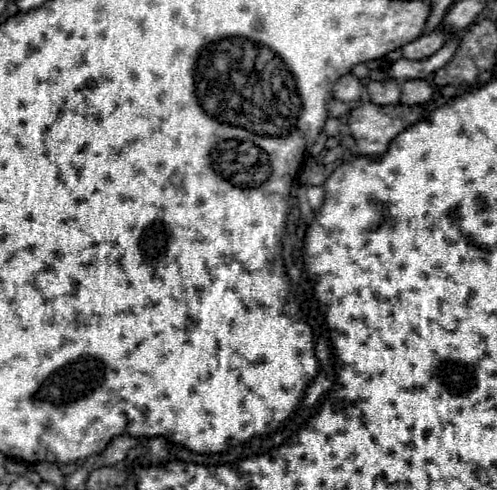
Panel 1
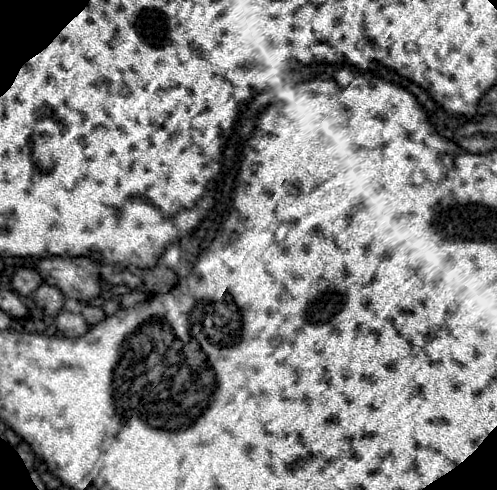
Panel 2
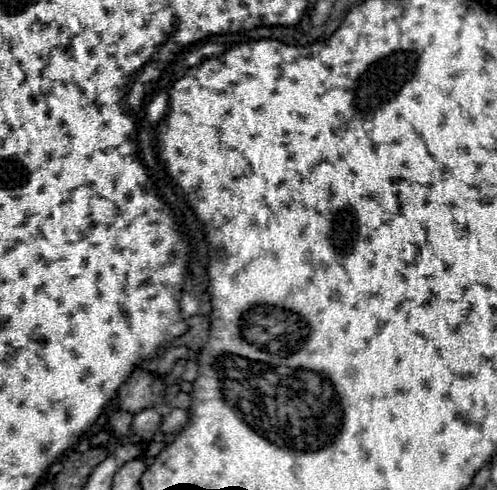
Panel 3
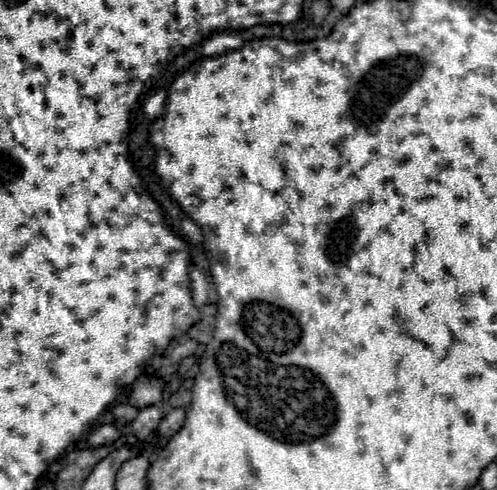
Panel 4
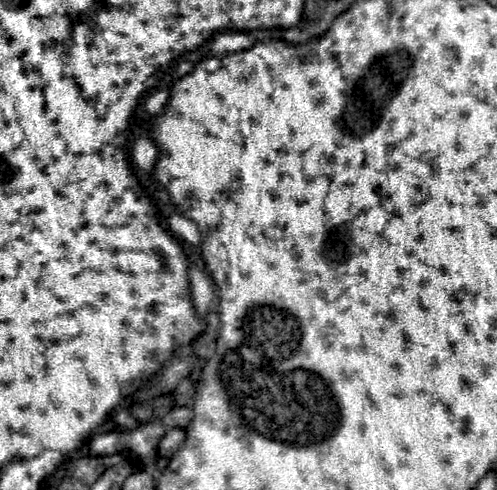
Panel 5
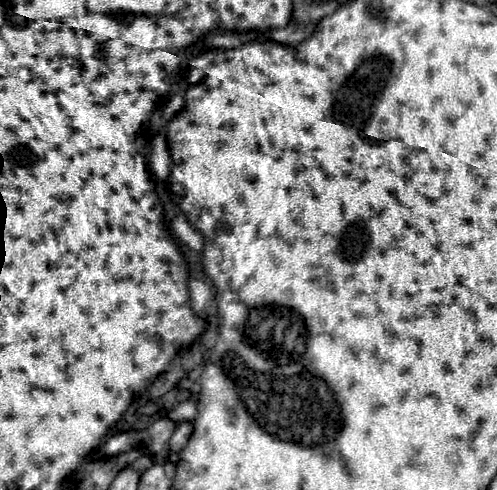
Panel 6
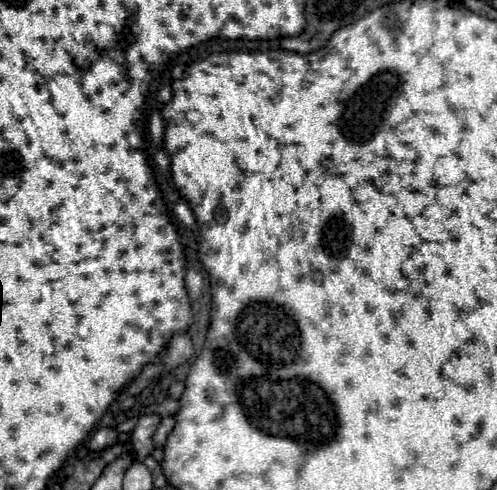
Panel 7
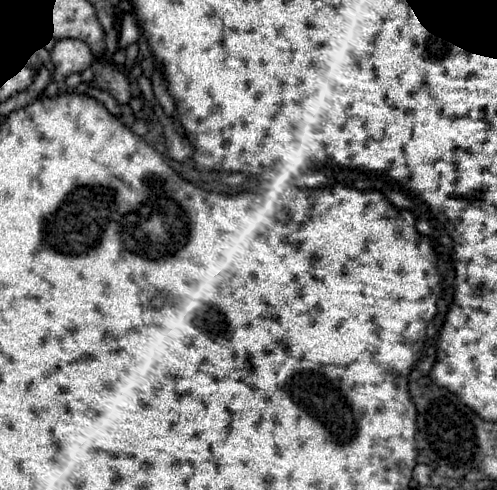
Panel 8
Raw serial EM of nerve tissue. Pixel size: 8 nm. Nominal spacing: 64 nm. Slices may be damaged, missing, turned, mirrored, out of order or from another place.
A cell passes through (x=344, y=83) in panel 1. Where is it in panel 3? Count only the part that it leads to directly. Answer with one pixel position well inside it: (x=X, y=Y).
(x=177, y=420)

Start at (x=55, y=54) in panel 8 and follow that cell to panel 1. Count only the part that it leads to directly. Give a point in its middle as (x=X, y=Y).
(x=418, y=49)

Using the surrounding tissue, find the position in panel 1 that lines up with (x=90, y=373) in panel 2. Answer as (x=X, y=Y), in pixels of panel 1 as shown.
(x=311, y=60)

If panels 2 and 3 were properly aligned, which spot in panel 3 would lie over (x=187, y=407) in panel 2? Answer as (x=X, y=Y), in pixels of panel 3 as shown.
(x=329, y=412)

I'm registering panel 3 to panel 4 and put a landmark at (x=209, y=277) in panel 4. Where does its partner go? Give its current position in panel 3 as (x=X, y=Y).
(x=202, y=284)

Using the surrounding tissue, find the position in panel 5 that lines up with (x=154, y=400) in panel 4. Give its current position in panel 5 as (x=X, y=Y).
(x=156, y=415)

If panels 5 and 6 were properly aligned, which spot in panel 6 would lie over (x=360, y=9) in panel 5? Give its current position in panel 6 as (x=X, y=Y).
(x=345, y=10)

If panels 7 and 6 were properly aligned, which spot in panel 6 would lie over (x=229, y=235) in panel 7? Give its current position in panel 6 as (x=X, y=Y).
(x=233, y=248)

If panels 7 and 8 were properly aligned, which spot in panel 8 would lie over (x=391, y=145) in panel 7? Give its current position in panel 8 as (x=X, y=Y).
(x=280, y=411)

